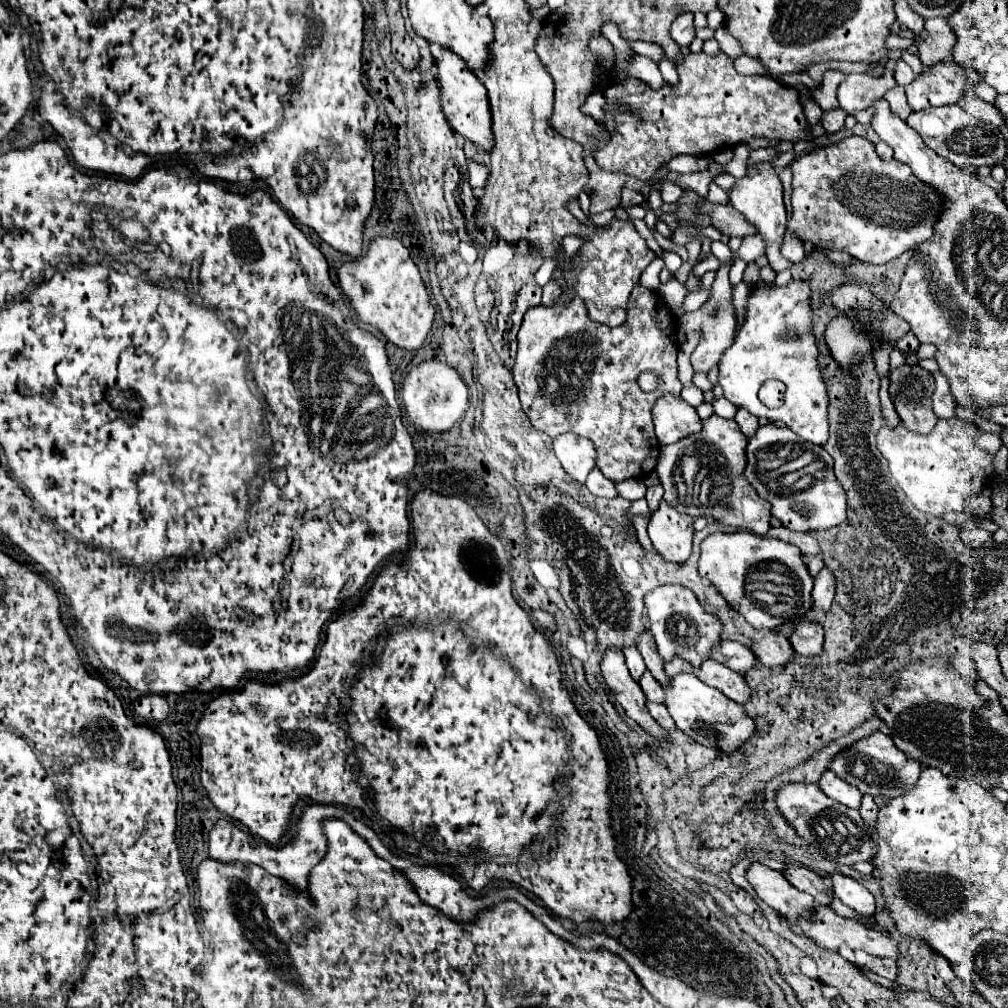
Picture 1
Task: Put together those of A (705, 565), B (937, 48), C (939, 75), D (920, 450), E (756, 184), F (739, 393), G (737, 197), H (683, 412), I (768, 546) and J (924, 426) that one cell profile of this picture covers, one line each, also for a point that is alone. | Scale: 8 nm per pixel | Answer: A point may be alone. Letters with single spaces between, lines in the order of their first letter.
A I
B
C
D
E G
F
H
J

